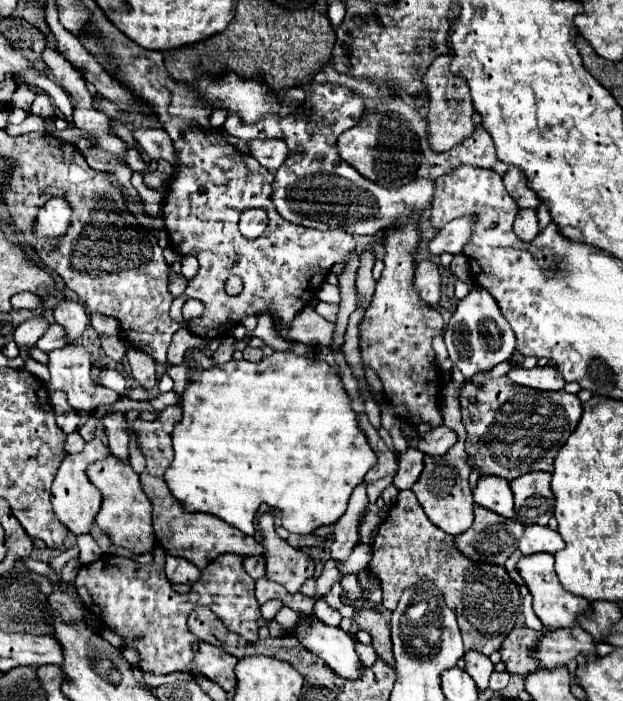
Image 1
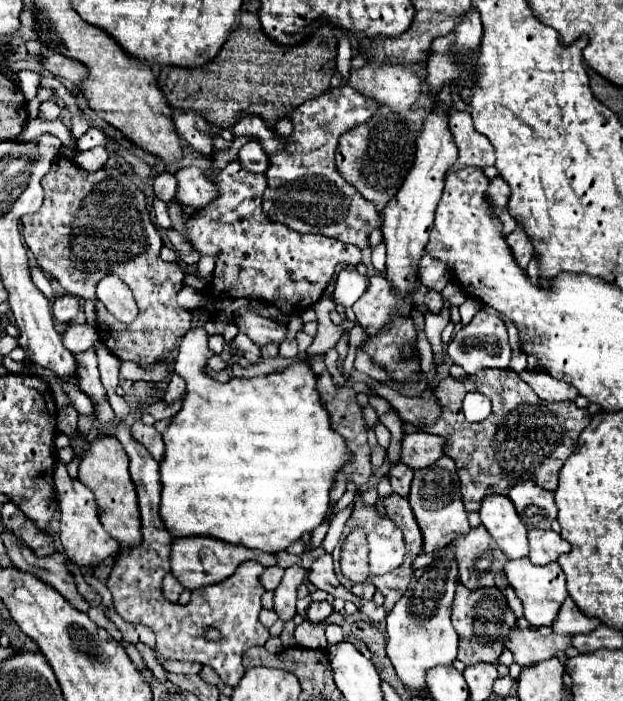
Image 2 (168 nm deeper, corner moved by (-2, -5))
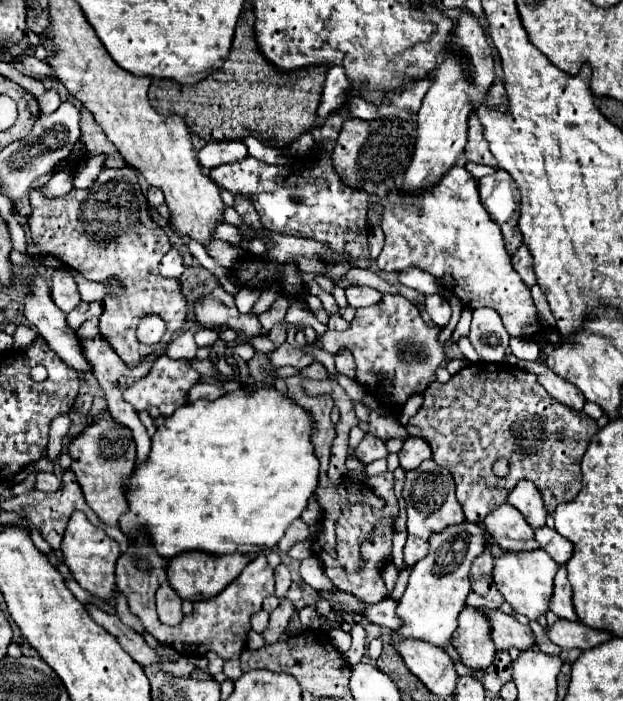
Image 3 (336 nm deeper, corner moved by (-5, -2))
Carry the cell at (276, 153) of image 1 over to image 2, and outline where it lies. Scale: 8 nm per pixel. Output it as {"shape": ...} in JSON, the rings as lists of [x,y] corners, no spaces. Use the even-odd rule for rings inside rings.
{"shape":[[[248,141],[236,155],[238,163],[246,169],[246,171],[252,171],[252,173],[264,173],[266,171],[266,153],[262,151],[260,143],[256,141]]]}

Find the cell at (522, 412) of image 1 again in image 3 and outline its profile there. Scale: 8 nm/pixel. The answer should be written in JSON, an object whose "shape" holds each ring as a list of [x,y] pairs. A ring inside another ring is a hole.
{"shape":[[[477,362],[453,374],[451,380],[445,384],[439,382],[429,384],[429,390],[423,392],[423,398],[425,398],[423,406],[405,428],[411,436],[421,436],[429,440],[433,460],[453,474],[453,480],[457,484],[457,500],[463,506],[465,518],[469,522],[483,522],[493,508],[497,508],[507,500],[509,492],[515,488],[519,480],[535,482],[535,486],[543,494],[543,502],[549,514],[555,512],[557,504],[573,500],[581,490],[579,464],[591,436],[599,430],[597,420],[593,420],[585,412],[573,412],[569,406],[559,404],[559,400],[551,398],[545,392],[545,388],[537,382],[533,374],[527,374],[507,362],[505,364]],[[499,458],[509,460],[509,474],[503,478],[493,472],[493,464]]]}

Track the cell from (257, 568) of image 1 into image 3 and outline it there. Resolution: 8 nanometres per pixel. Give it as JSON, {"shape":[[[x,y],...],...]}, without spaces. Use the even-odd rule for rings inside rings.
{"shape":[[[279,564],[275,568],[275,594],[279,598],[283,598],[289,590],[289,584],[291,584],[291,574],[289,574],[289,568],[285,564]]]}

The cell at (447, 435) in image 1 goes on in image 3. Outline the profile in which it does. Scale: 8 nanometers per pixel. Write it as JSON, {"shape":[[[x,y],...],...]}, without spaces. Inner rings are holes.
{"shape":[[[407,436],[403,442],[403,448],[399,452],[399,462],[401,468],[405,470],[413,470],[417,468],[423,460],[431,458],[431,448],[427,440],[421,440],[417,436]]]}

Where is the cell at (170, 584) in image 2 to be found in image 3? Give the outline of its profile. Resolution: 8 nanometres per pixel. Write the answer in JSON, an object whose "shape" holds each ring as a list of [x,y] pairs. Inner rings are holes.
{"shape":[[[167,582],[161,584],[157,590],[157,614],[159,614],[159,620],[169,626],[179,624],[183,618],[181,598],[177,596],[177,592],[173,592],[173,588],[169,588]]]}

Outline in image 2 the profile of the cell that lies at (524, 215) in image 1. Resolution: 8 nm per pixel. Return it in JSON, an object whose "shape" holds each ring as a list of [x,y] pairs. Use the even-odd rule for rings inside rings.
{"shape":[[[514,229],[510,233],[510,237],[506,237],[506,243],[510,245],[510,251],[512,251],[518,267],[526,269],[528,263],[530,263],[530,259],[532,259],[532,253],[534,253],[532,251],[534,247],[530,245],[530,239],[526,237],[526,233],[522,229]]]}

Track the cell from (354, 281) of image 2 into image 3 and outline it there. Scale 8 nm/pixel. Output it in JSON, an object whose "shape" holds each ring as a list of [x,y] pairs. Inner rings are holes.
{"shape":[[[349,286],[349,288],[345,288],[345,296],[347,296],[349,306],[361,308],[361,306],[377,304],[383,294],[375,288],[369,288],[369,286]]]}

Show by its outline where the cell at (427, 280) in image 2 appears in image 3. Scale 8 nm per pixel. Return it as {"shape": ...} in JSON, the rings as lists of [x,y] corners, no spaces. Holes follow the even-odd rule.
{"shape":[[[407,268],[399,274],[401,284],[415,288],[421,294],[437,294],[441,292],[441,284],[435,276],[429,276],[429,272],[421,272],[421,268]]]}

